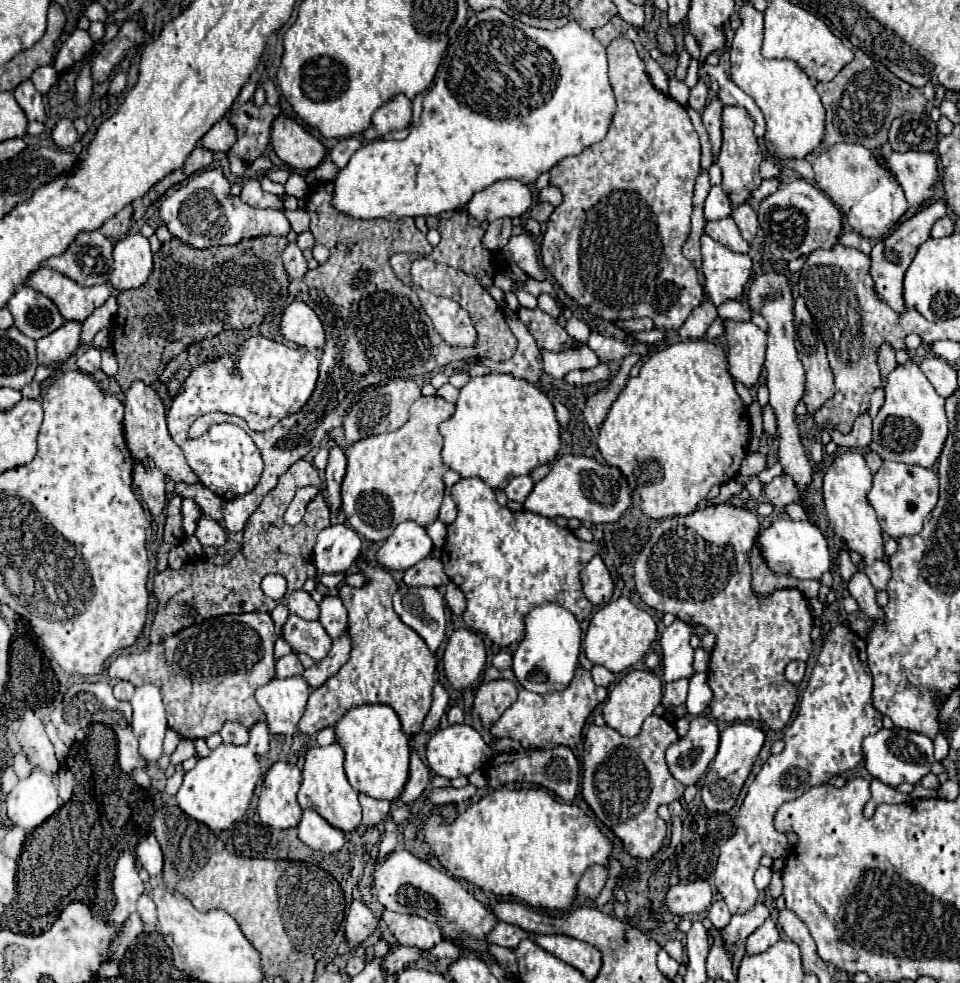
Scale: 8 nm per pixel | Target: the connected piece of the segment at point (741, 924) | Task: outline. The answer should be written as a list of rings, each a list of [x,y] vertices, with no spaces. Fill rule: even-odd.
[[[757,904],[747,914],[735,914],[731,922],[719,932],[721,940],[725,944],[741,944],[753,930],[757,930],[757,926],[761,926],[761,922],[765,922],[765,918],[769,918],[769,910],[765,904]]]

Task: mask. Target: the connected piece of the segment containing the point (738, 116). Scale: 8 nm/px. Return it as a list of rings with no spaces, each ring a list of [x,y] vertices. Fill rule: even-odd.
[[[725,106],[723,110],[723,146],[717,156],[717,166],[723,172],[721,188],[731,198],[733,210],[745,202],[749,202],[751,192],[759,188],[761,176],[759,176],[759,164],[763,162],[763,150],[759,150],[759,142],[753,134],[753,120],[747,116],[743,108],[737,106]]]

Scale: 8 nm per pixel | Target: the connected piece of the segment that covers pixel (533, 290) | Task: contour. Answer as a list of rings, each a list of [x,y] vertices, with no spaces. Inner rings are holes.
[[[527,278],[523,286],[525,286],[525,290],[527,290],[529,294],[533,294],[533,296],[539,296],[539,294],[551,294],[553,298],[557,298],[559,306],[565,306],[565,302],[559,298],[557,290],[553,288],[553,284],[551,284],[549,280],[535,280],[535,278]]]

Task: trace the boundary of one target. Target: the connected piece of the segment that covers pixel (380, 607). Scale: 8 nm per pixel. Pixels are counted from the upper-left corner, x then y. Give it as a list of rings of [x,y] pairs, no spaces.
[[[363,560],[359,568],[369,578],[367,586],[343,586],[339,590],[339,598],[349,612],[349,634],[353,638],[351,658],[323,686],[311,692],[307,710],[299,722],[299,730],[305,734],[315,734],[327,726],[335,726],[347,714],[347,710],[379,702],[397,712],[405,734],[419,734],[431,706],[437,656],[429,650],[425,640],[395,614],[391,596],[397,590],[397,584],[393,576],[385,568],[371,568]]]

